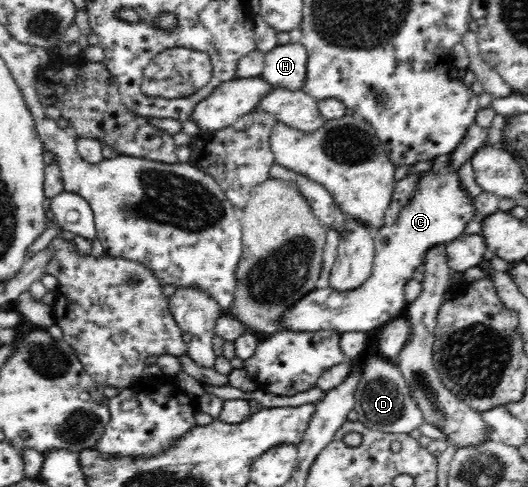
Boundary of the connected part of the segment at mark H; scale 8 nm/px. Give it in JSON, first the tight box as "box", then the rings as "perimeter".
{"box":[263,43,308,90],"perimeter":[[[302,43],[278,44],[265,53],[263,76],[274,87],[300,90],[306,78],[308,51]]]}

